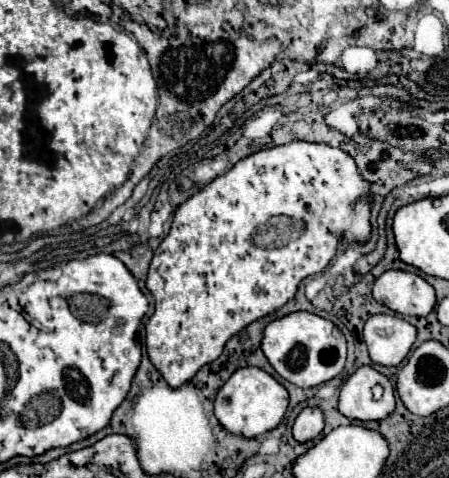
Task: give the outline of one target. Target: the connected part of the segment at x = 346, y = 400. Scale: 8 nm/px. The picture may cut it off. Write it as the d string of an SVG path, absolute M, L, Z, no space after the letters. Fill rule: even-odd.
M361 366L343 384L339 394L339 412L355 420L383 420L395 410L395 396L387 376L379 374L371 366ZM373 386L383 388L379 400L373 398Z

